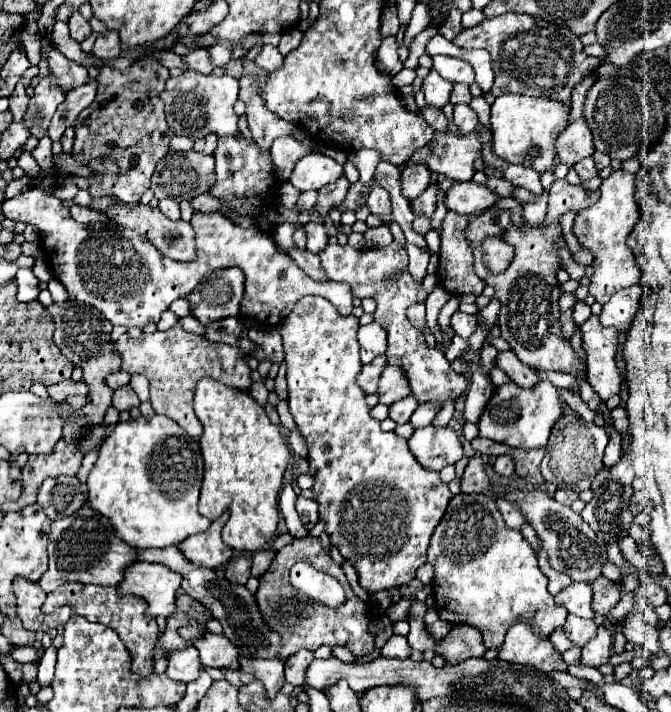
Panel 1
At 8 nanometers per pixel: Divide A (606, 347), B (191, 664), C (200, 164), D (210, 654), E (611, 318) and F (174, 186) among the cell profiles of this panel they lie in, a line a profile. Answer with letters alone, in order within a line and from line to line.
A
B
C F
D
E

